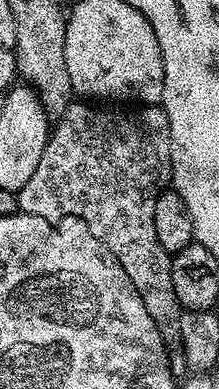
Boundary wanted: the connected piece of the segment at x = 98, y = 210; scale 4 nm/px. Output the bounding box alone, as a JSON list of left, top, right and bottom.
[16,100,182,347]

